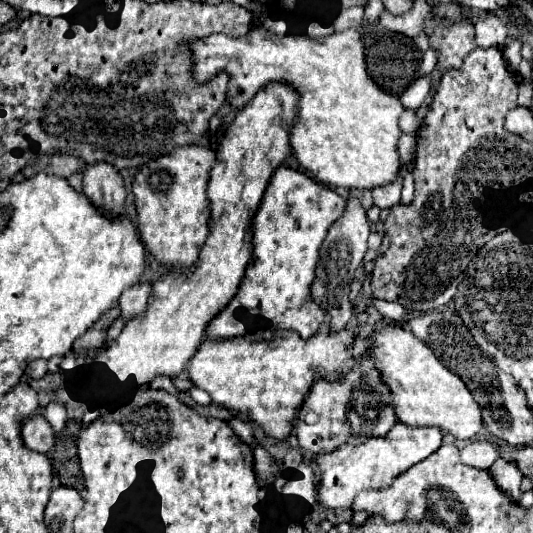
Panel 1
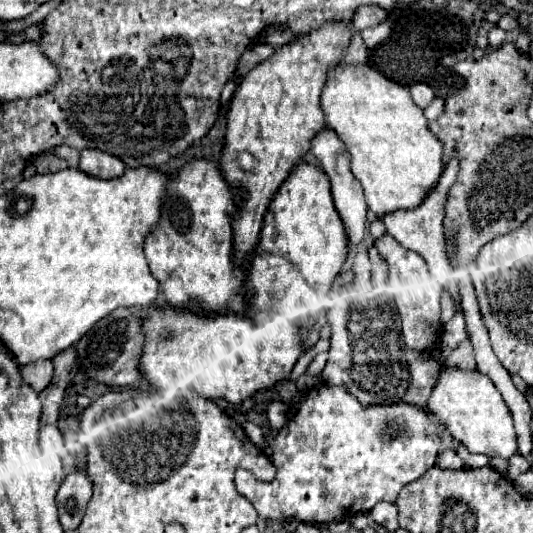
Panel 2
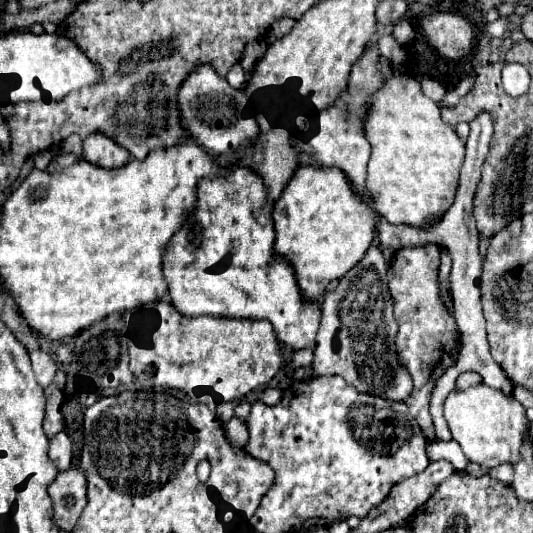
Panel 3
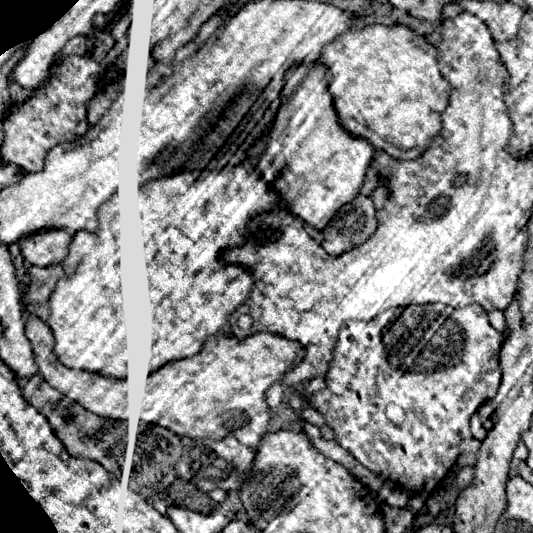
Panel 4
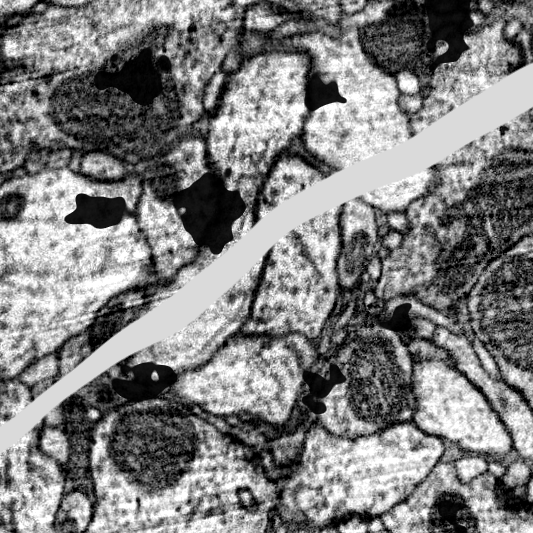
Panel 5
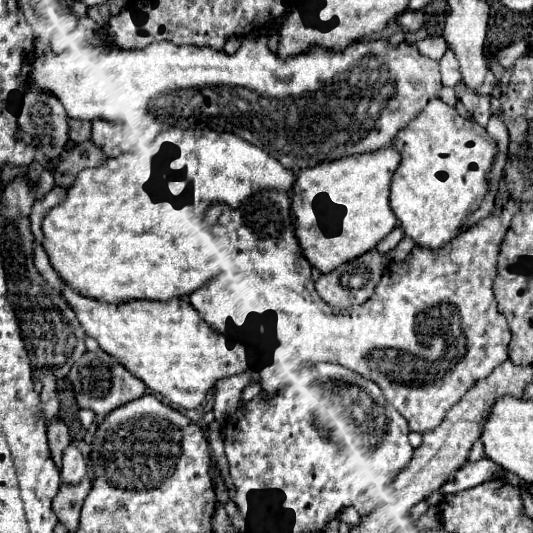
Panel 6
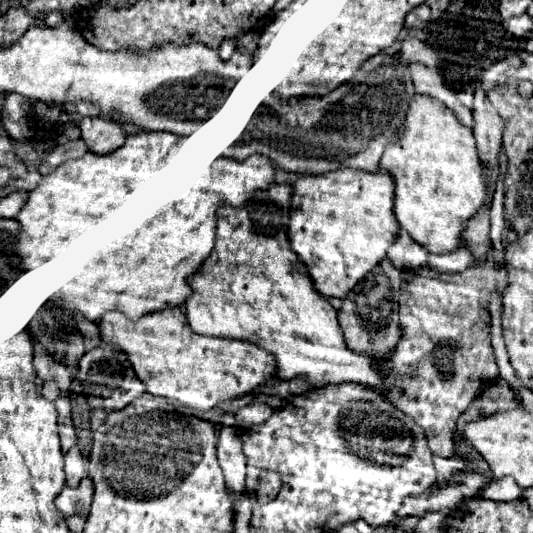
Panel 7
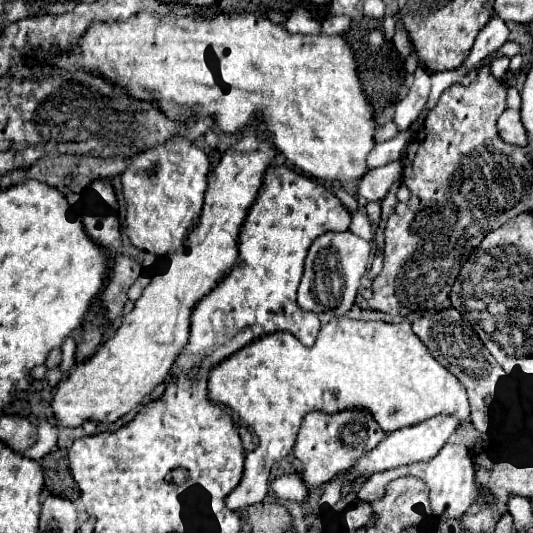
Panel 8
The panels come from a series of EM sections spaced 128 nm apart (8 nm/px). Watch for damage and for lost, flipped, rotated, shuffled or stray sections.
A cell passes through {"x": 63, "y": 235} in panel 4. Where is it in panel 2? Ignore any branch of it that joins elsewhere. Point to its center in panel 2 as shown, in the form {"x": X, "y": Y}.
{"x": 93, "y": 162}

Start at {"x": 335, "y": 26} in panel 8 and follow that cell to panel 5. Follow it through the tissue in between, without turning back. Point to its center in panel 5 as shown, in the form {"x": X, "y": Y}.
{"x": 352, "y": 4}

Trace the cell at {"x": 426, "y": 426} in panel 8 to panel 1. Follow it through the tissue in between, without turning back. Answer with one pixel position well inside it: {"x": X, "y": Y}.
{"x": 350, "y": 470}

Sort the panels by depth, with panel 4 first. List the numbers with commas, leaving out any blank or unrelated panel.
4, 6, 7, 3, 2, 5, 1, 8

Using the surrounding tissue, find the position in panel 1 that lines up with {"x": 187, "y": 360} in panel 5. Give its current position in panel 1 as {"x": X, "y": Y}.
{"x": 178, "y": 345}

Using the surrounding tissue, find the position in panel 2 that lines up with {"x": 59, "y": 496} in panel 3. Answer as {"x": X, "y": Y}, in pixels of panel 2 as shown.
{"x": 64, "y": 494}

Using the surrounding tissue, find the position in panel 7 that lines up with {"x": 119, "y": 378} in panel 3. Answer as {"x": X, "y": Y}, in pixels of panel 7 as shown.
{"x": 128, "y": 387}

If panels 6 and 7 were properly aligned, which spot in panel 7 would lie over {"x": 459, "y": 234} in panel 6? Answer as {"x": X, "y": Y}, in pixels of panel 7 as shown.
{"x": 475, "y": 251}

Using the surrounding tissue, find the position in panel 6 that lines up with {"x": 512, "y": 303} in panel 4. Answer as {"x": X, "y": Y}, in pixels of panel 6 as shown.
{"x": 429, "y": 435}

